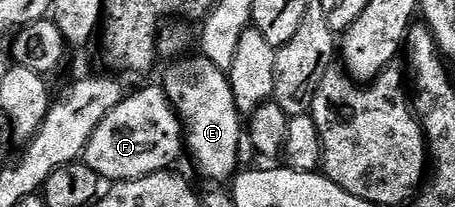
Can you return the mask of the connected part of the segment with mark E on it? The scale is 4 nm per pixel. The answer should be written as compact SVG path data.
M205 56L174 59L165 72L163 87L184 128L184 147L193 164L209 180L232 181L238 171L237 151L243 148L243 116L237 111L228 75Z

